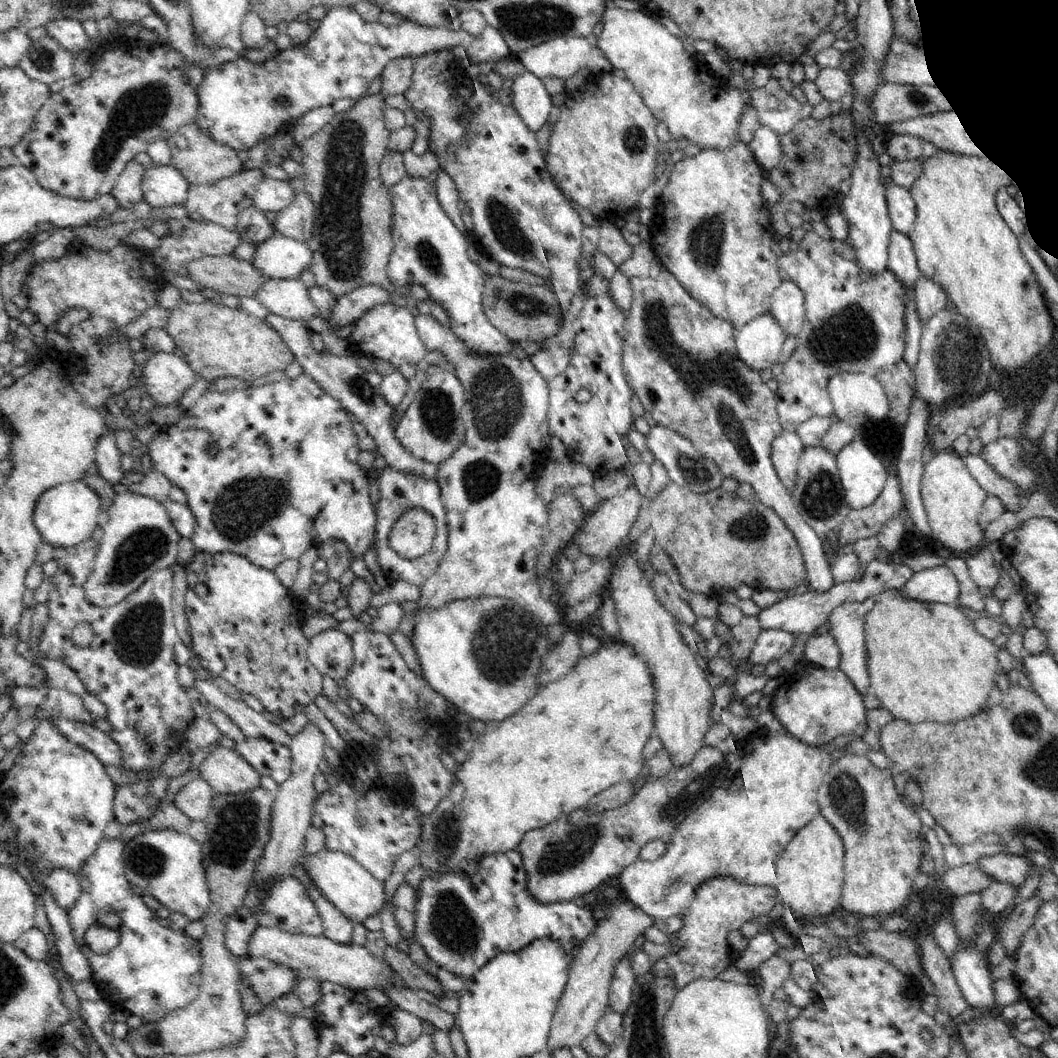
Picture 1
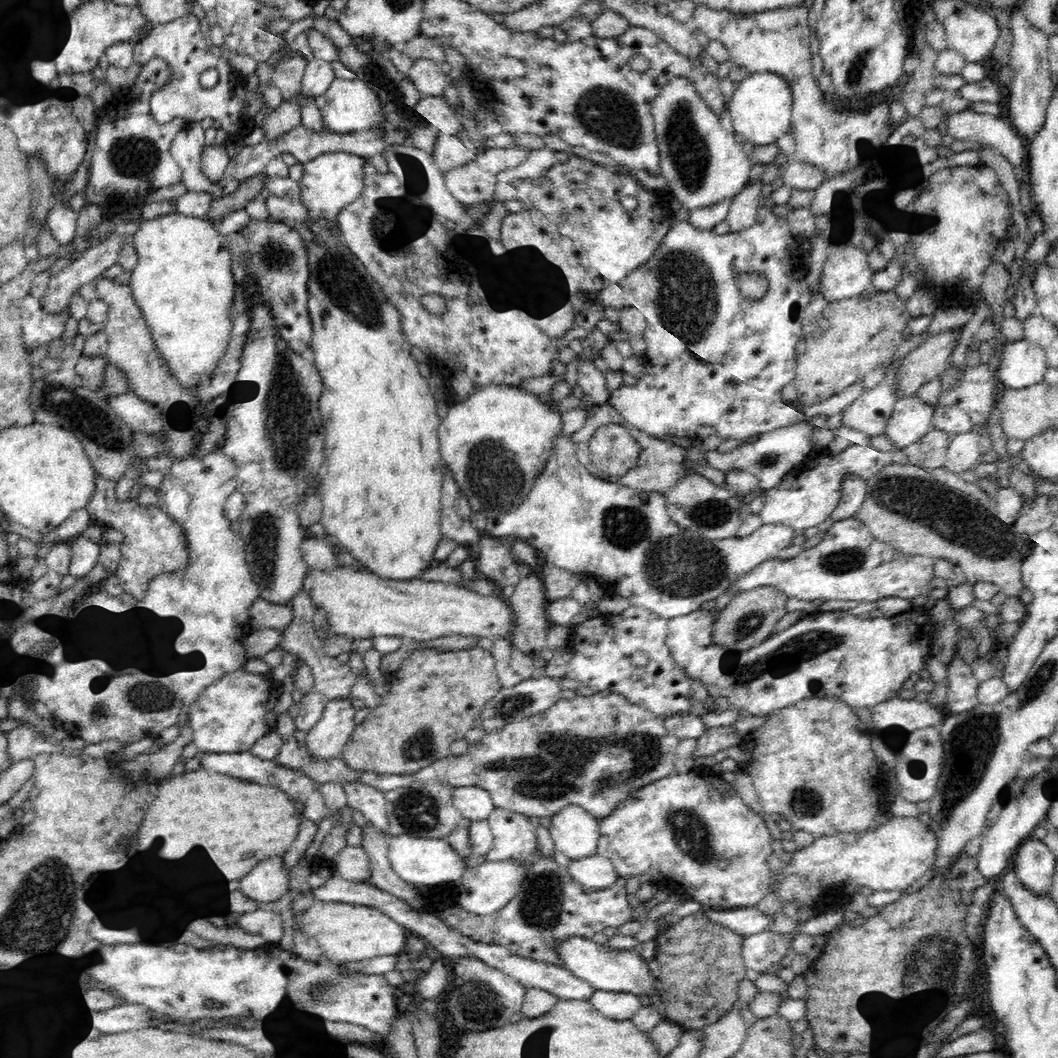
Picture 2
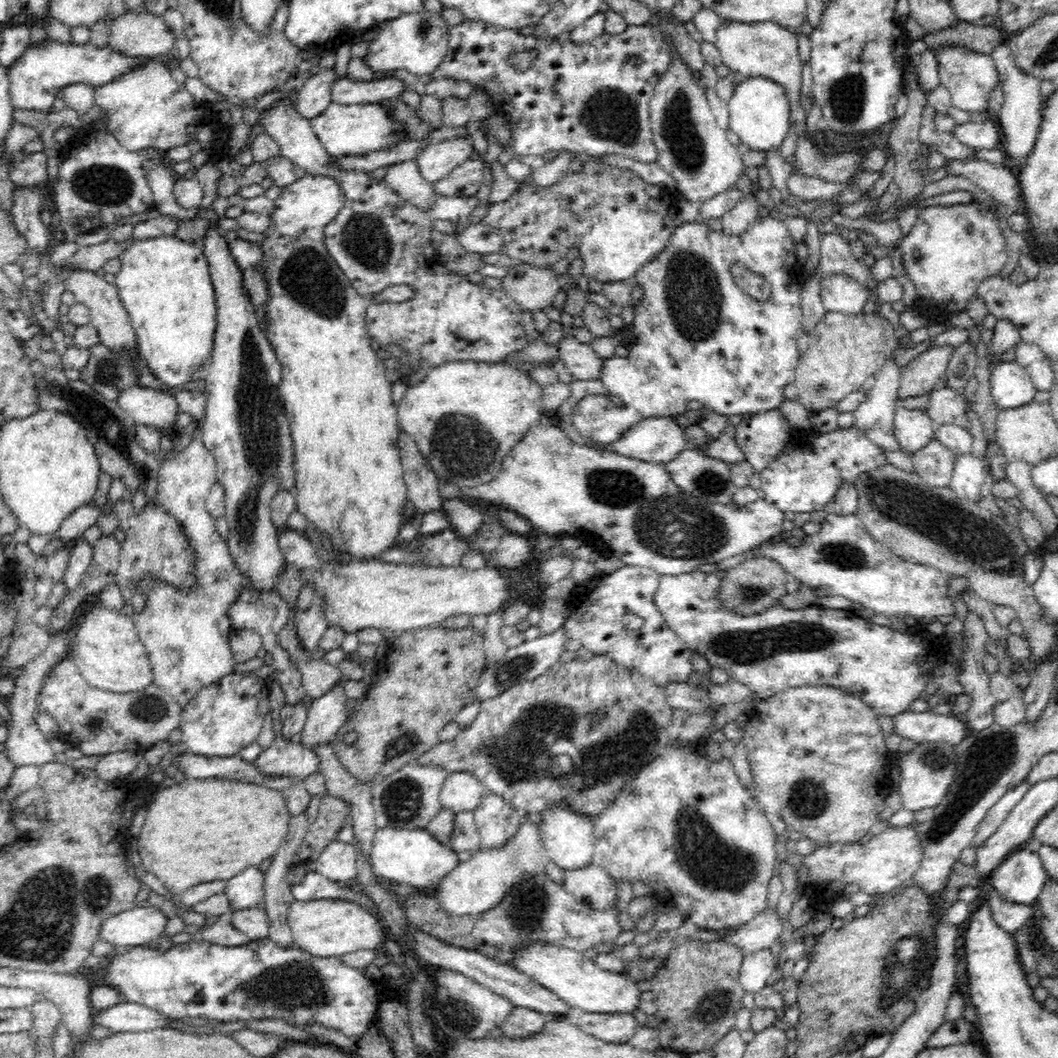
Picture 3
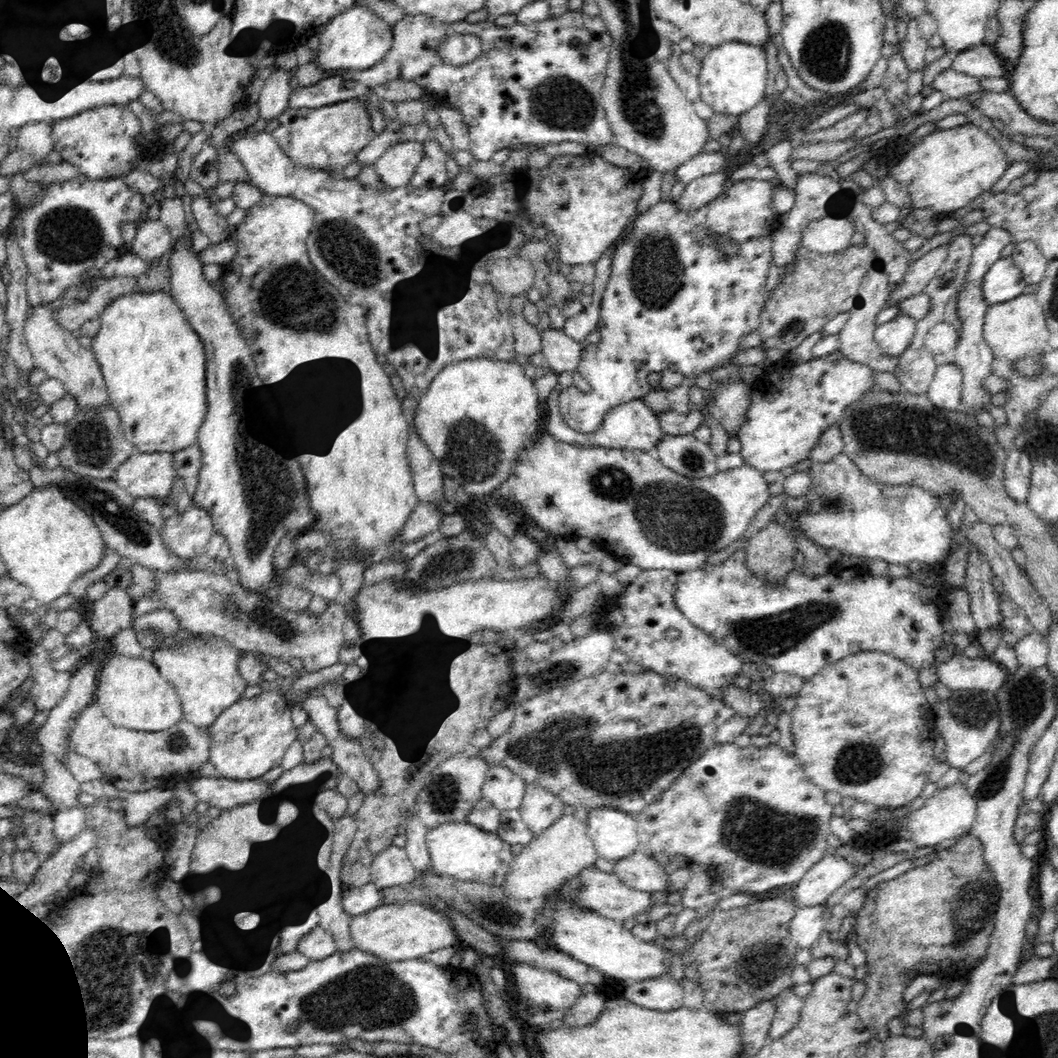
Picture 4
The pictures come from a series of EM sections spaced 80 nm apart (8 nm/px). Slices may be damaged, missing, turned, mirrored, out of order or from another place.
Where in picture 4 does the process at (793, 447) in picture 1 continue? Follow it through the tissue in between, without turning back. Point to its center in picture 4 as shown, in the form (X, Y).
(503, 788)

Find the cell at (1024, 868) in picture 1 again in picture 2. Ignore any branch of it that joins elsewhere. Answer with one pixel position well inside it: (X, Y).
(12, 779)

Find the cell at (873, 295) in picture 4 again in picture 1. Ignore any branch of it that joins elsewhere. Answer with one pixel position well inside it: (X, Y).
(288, 297)

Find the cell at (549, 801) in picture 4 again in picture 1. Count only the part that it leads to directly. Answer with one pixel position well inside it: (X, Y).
(852, 320)

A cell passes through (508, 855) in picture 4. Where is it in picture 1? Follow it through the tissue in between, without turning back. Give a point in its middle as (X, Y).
(863, 475)

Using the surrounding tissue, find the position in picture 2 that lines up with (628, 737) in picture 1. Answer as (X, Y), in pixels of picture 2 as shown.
(355, 534)

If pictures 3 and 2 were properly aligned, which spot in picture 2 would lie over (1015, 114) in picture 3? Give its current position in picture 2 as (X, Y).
(1026, 71)

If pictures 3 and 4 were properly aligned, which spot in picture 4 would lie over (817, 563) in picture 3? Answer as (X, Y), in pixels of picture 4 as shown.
(816, 522)

